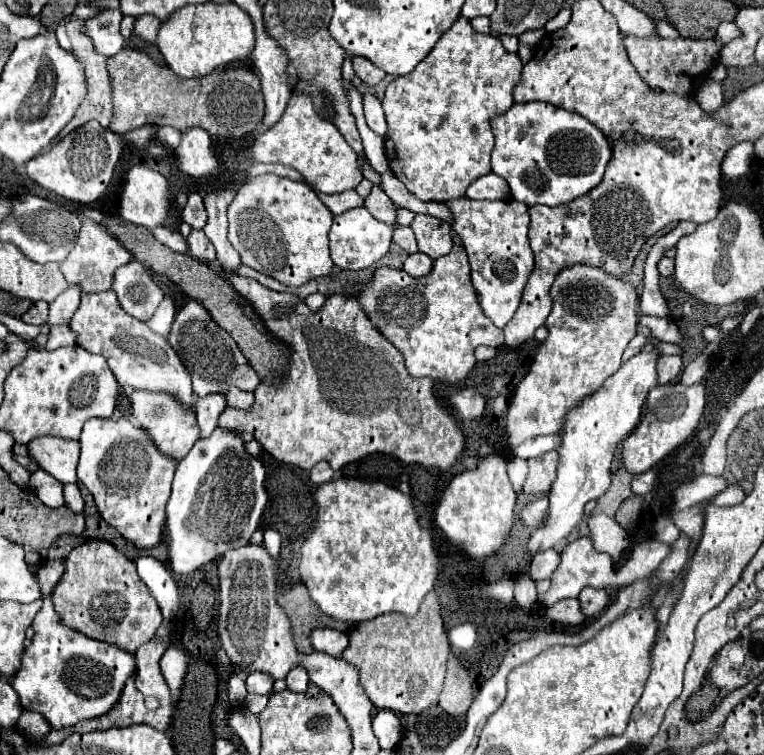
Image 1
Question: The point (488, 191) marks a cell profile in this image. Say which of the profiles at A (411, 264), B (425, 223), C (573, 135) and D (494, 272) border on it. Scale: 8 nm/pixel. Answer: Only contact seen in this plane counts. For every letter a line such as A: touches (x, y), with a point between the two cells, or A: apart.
A: apart
B: apart
C: touches (503, 179)
D: touches (486, 199)

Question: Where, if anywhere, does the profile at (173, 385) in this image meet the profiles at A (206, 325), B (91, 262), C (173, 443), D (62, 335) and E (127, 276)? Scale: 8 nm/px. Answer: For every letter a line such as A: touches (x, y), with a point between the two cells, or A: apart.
A: touches (183, 365)
B: touches (96, 291)
C: touches (166, 393)
D: touches (75, 333)
E: touches (123, 308)

